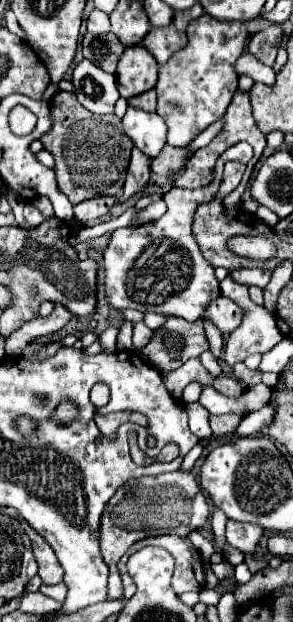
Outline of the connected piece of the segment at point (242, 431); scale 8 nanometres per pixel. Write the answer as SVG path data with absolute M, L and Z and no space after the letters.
M266 403L262 409L248 413L248 415L242 419L242 423L240 423L240 427L236 429L236 433L238 433L240 437L260 435L262 429L268 427L268 425L274 421L274 415L276 415L276 407L270 405L270 403Z

